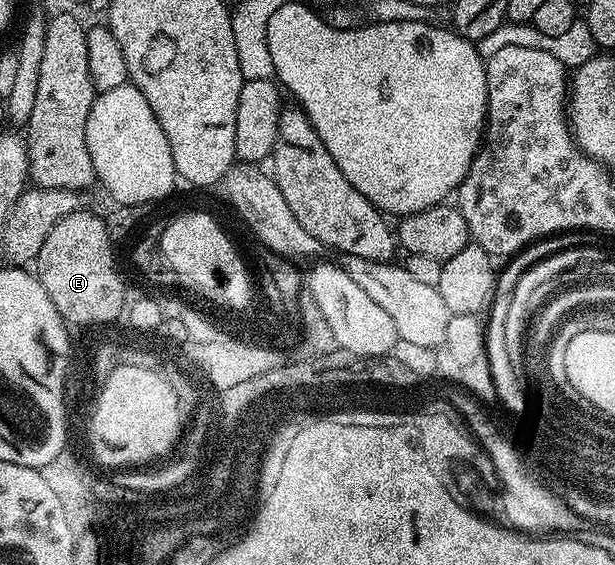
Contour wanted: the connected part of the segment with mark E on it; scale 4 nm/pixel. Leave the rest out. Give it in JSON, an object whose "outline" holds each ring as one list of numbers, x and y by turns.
{"outline":[[83,208,69,213,56,224,34,261,38,282,56,304,57,312,69,325,104,324,123,315,126,290,114,258,114,243,108,236,105,219]]}

